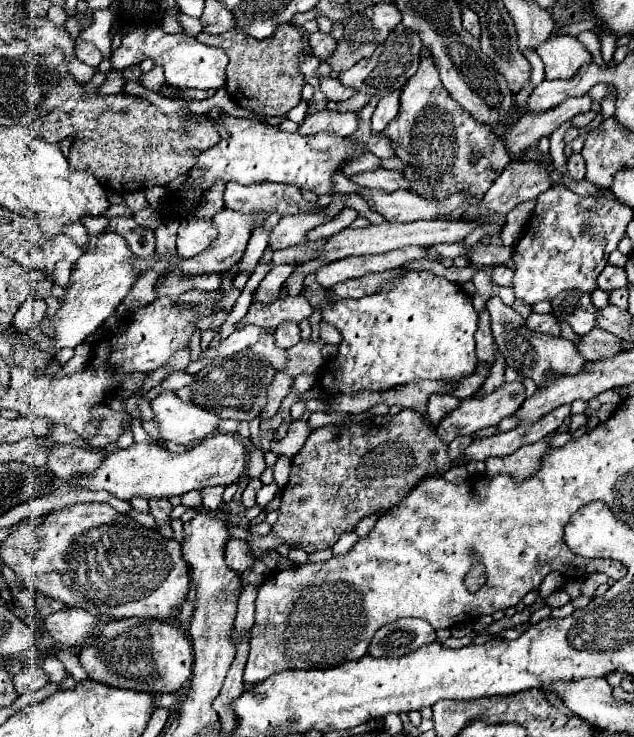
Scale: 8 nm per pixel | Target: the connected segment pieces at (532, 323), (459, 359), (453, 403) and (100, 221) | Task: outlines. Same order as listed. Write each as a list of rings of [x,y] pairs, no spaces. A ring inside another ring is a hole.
[[[531,313],[527,317],[527,327],[533,329],[533,331],[543,331],[543,333],[549,333],[549,335],[561,335],[561,327],[559,327],[559,319],[549,313],[549,315],[537,315],[537,313]]]
[[[409,271],[409,275],[405,275],[405,279],[397,283],[397,287],[385,287],[385,291],[369,297],[341,299],[333,307],[329,307],[329,311],[323,311],[323,319],[343,333],[337,355],[326,362],[319,376],[321,386],[333,391],[351,395],[363,389],[385,391],[417,379],[459,381],[463,377],[469,377],[477,367],[477,311],[473,309],[471,295],[467,295],[459,285],[429,271]]]
[[[433,393],[429,397],[429,417],[431,421],[437,425],[439,419],[443,419],[449,411],[453,411],[457,405],[461,403],[461,399],[447,395],[447,393]]]
[[[87,215],[87,217],[81,219],[81,223],[83,223],[91,233],[101,233],[101,231],[107,227],[107,219],[105,219],[105,217],[91,217],[91,215]]]

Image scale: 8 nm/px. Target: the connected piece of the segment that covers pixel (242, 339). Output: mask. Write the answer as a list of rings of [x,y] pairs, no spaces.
[[[247,325],[243,329],[237,329],[233,331],[221,345],[217,347],[209,347],[201,353],[201,359],[215,359],[215,357],[227,357],[227,355],[233,355],[233,353],[239,353],[243,349],[249,349],[253,347],[261,335],[273,335],[275,329],[265,329],[265,327],[255,327],[255,325]]]

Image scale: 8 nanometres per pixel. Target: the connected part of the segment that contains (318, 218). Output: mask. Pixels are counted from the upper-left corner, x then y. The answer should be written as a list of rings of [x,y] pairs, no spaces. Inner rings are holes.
[[[335,193],[335,195],[331,195],[331,203],[317,213],[301,213],[301,215],[281,217],[279,225],[275,225],[269,235],[269,245],[273,249],[285,249],[285,247],[309,243],[307,233],[311,229],[315,229],[317,225],[327,223],[333,217],[337,217],[345,209],[345,205],[343,205],[345,199],[347,199],[347,195]]]

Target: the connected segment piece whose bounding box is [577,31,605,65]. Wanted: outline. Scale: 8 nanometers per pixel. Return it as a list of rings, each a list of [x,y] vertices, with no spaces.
[[[583,31],[577,35],[577,39],[591,51],[591,55],[595,55],[595,63],[597,65],[605,65],[603,57],[601,57],[601,43],[599,43],[599,37],[593,33],[593,31]]]

